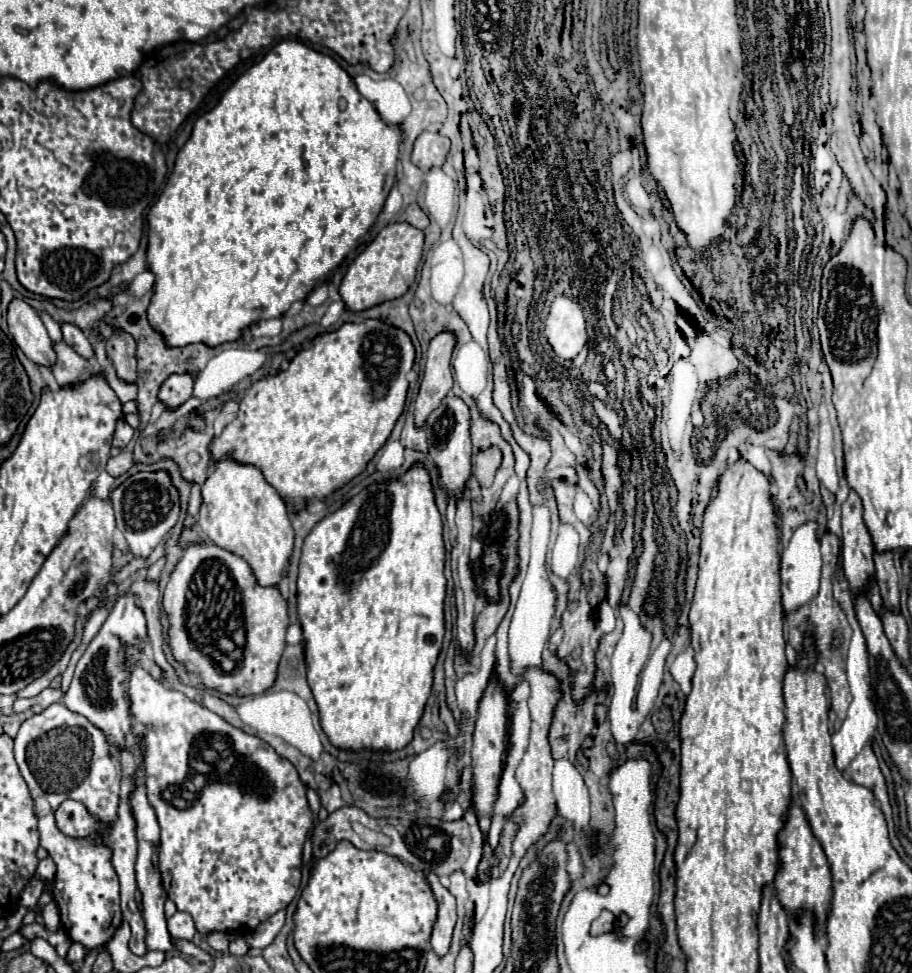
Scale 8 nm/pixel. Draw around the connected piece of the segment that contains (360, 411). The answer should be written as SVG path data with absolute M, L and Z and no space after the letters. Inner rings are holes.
M368 318L362 324L344 322L338 330L314 336L308 348L296 352L286 370L254 382L240 400L238 416L212 440L212 458L232 456L242 464L254 464L284 500L296 500L294 508L302 508L310 498L322 500L360 474L390 436L406 402L406 376L414 366L414 356L414 344L408 334L392 326L388 318Z

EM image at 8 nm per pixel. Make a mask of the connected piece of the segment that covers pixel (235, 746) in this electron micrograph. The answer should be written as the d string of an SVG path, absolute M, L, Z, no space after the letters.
M124 660L124 668L128 672L128 702L130 702L130 714L136 722L142 722L146 726L144 738L142 738L142 758L144 758L144 784L150 806L156 810L156 818L160 824L160 848L158 848L158 864L162 874L162 884L168 894L168 898L176 904L180 912L188 912L194 918L196 930L200 934L210 932L236 932L236 934L250 934L258 924L266 922L270 916L274 916L278 910L284 910L296 896L300 888L300 866L302 866L302 846L308 838L308 832L312 828L314 814L306 800L306 788L300 782L300 776L296 774L296 768L286 760L280 758L262 738L252 736L232 724L228 724L224 718L220 718L216 712L200 706L198 702L186 698L182 692L168 688L166 684L154 680L146 670L142 670L140 664L132 660Z

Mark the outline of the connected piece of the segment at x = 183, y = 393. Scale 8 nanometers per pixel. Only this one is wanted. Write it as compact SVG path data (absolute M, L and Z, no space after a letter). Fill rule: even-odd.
M172 374L172 378L166 378L160 386L158 398L166 402L168 408L176 408L192 396L192 382L192 374Z

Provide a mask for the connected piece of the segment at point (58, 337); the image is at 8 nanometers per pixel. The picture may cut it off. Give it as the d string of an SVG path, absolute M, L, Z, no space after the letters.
M43 311L40 315L46 329L47 332L51 338L51 340L53 342L59 342L63 340L63 336L62 336L62 332L61 332L61 328L60 325L58 323L56 323L52 317L46 313L45 311Z

